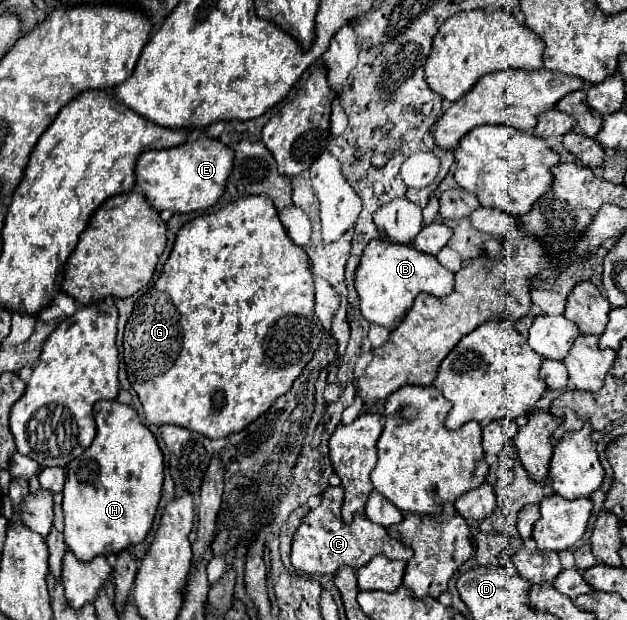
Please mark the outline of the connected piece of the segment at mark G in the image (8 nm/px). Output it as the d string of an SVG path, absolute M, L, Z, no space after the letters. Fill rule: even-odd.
M247 196L247 198L227 204L219 212L199 216L199 218L187 222L177 232L177 240L173 244L169 260L163 266L161 278L135 302L133 314L127 322L125 334L123 334L123 360L125 360L127 376L143 404L147 424L155 424L155 426L175 424L175 426L187 428L191 432L199 432L211 440L219 440L219 438L225 438L229 434L235 434L235 432L247 428L247 424L251 424L255 418L259 418L263 412L267 412L267 408L271 408L271 404L291 388L291 384L299 378L299 372L303 372L303 368L307 366L307 362L311 360L311 356L315 354L315 350L321 342L323 326L321 326L319 318L315 316L313 292L315 292L313 274L307 268L307 254L287 236L281 220L277 216L277 210L271 204L271 198Z

